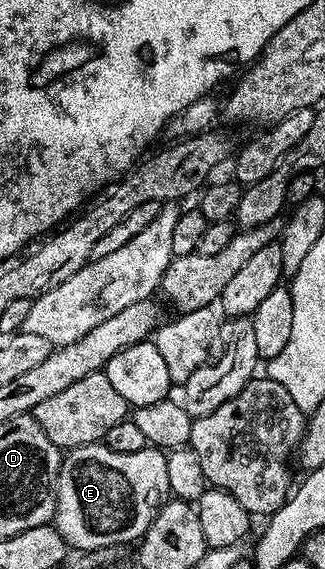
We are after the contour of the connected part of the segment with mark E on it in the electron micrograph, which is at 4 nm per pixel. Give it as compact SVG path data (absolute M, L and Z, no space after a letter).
M104 442L68 449L62 455L61 469L57 475L55 485L57 509L51 523L59 530L59 534L69 544L70 549L78 553L94 552L104 548L116 549L117 544L132 545L140 541L159 509L171 496L167 486L165 458L166 453L162 449L152 446L135 450L135 454L119 454L107 447Z

